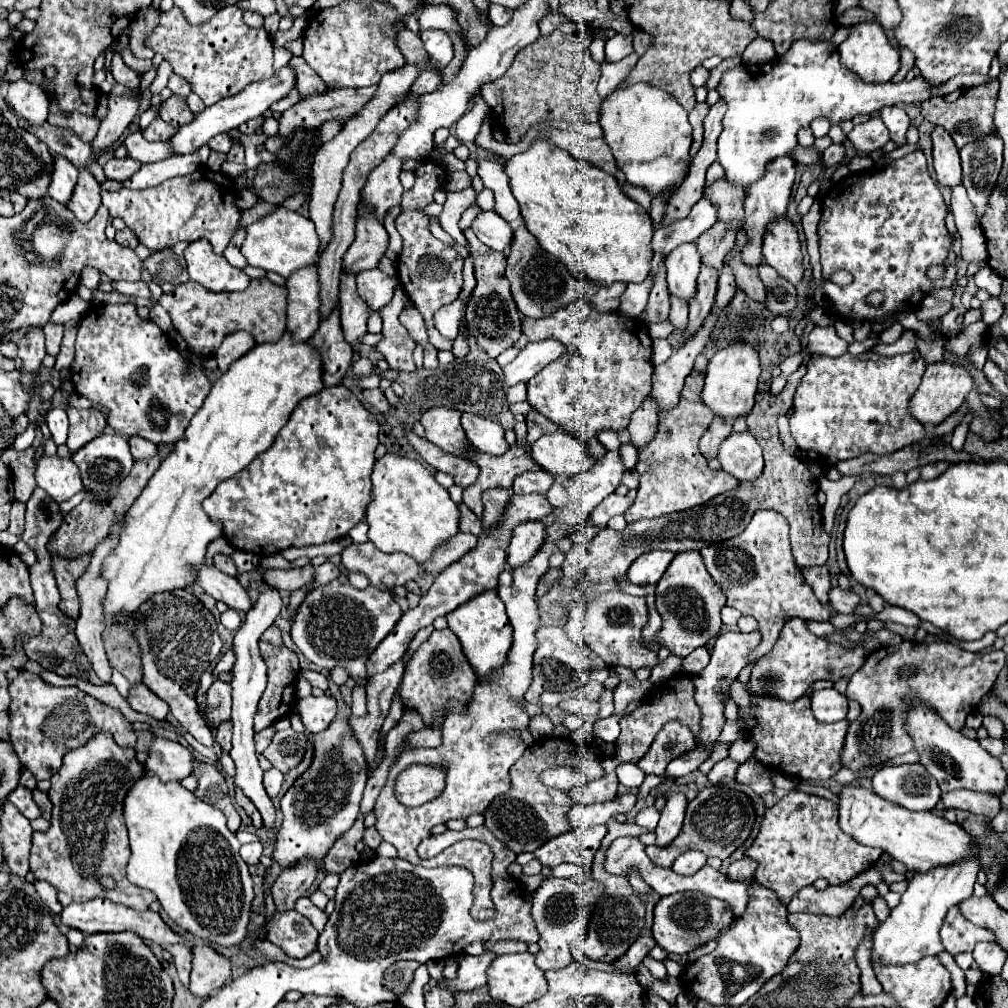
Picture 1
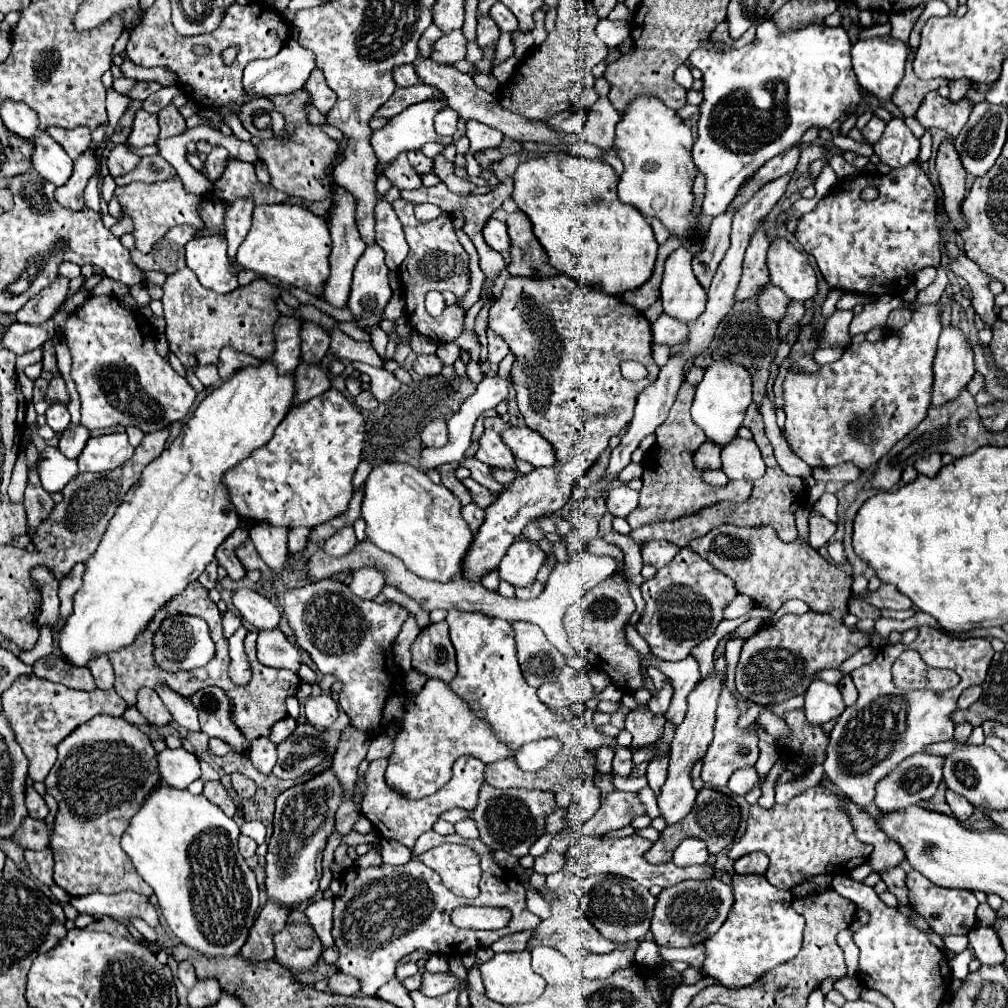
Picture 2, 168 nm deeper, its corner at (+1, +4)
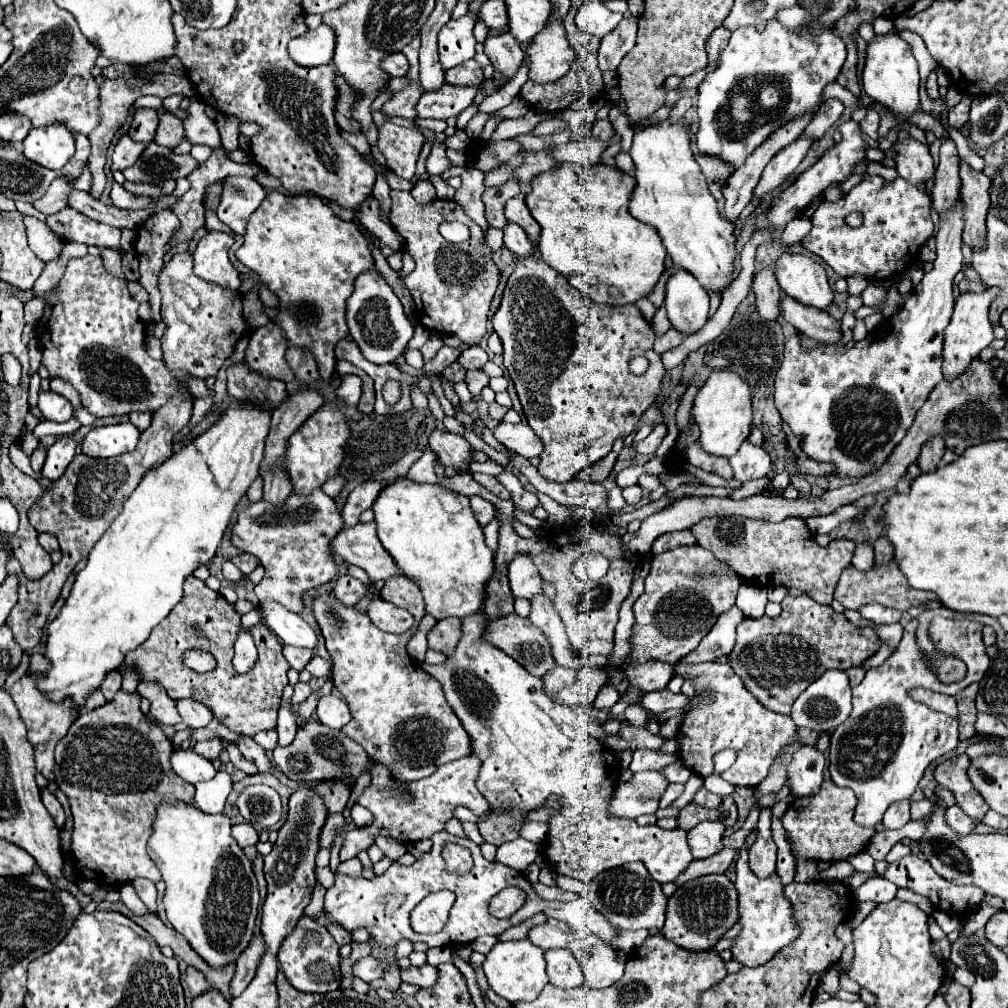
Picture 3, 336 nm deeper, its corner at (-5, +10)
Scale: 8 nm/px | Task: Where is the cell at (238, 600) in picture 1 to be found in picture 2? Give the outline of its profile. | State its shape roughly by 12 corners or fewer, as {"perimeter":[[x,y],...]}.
{"perimeter":[[254,589],[234,591],[240,615],[258,631],[280,627],[280,609]]}

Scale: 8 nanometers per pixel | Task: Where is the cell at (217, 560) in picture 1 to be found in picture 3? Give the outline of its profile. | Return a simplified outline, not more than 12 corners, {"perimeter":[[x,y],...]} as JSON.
{"perimeter":[[240,553],[232,561],[244,575],[258,567],[258,559]]}

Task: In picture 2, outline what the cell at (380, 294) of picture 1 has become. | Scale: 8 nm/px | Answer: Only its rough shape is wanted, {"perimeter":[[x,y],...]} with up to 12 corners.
{"perimeter":[[368,245],[354,269],[348,309],[380,323],[392,289],[384,249]]}

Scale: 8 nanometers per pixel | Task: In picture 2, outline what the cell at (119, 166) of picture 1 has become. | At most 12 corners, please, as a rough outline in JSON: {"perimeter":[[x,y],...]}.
{"perimeter":[[116,145],[106,159],[112,177],[130,173],[140,157]]}

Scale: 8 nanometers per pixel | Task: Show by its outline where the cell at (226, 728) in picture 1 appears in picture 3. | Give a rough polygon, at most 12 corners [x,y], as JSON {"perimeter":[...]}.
{"perimeter":[[218,737],[200,741],[194,751],[206,759],[216,759],[224,745]]}

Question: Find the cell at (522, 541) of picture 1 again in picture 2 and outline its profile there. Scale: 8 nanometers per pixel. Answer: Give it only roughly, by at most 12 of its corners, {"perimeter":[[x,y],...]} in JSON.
{"perimeter":[[514,541],[500,561],[500,579],[516,589],[532,585],[546,555]]}

